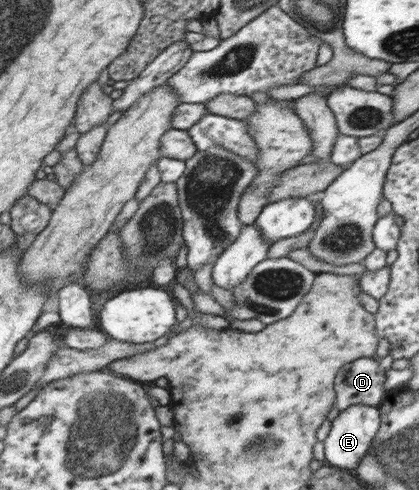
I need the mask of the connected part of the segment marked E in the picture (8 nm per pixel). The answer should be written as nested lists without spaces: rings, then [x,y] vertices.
[[[351,405],[338,415],[330,424],[330,430],[323,440],[323,456],[330,466],[357,471],[360,463],[369,458],[369,451],[376,443],[379,427],[384,425],[384,414],[381,406]]]

